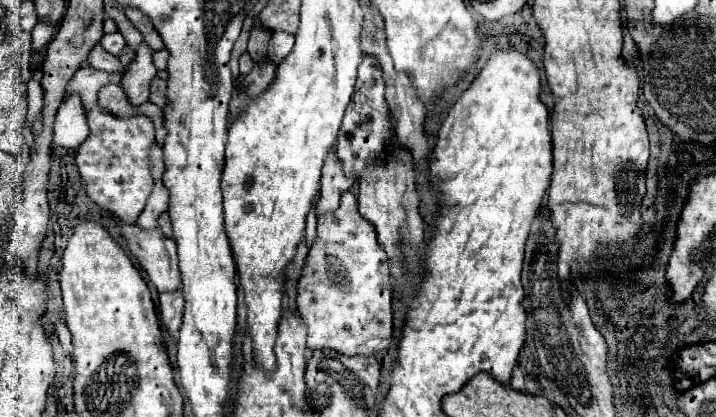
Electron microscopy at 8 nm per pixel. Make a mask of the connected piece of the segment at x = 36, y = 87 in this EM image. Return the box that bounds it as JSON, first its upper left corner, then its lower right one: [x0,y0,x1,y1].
[27,79,44,125]

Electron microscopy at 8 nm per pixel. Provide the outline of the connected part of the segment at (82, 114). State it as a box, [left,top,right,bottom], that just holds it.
[52,95,90,149]

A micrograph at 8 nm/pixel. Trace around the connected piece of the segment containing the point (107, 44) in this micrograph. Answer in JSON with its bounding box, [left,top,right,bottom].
[100,31,126,55]

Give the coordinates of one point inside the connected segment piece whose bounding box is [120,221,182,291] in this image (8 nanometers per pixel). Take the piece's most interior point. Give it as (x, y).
(156, 253)

